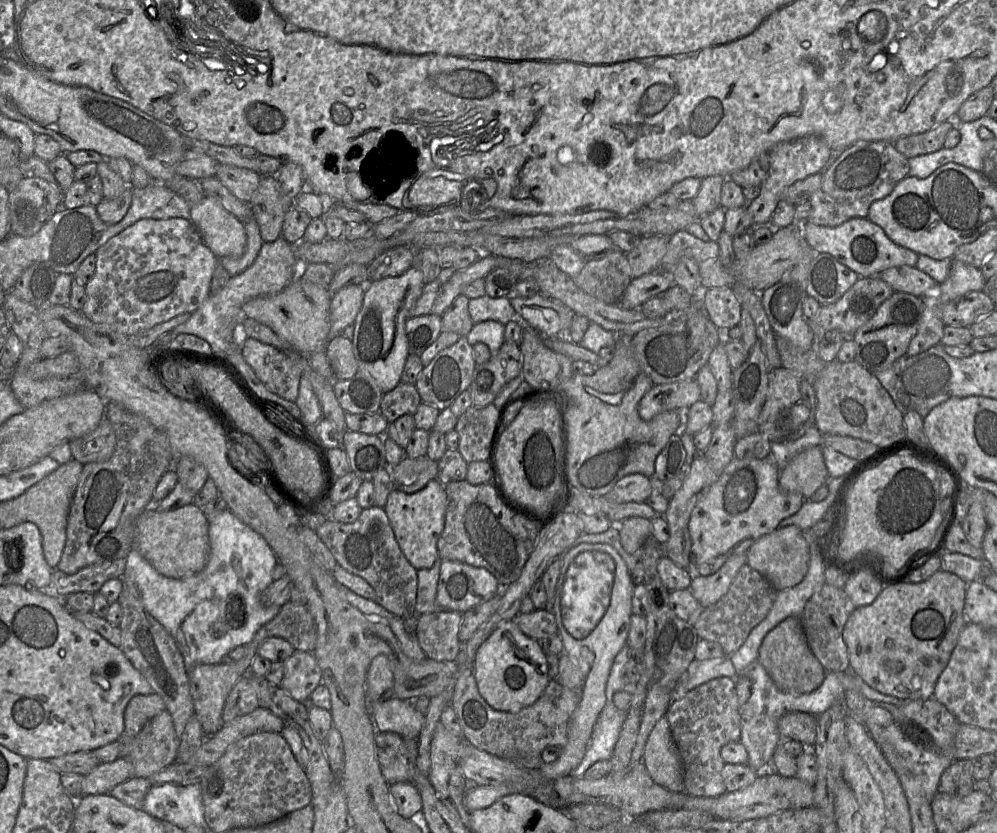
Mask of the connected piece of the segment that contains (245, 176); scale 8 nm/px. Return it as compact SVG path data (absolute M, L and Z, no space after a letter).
M222 163L218 164L215 173L215 177L232 195L247 204L258 188L261 176L255 171Z

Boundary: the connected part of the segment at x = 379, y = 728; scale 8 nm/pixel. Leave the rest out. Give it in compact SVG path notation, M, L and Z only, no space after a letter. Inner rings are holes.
M390 699L369 703L370 714L377 732L395 732L403 738L418 739L424 725L424 714L407 700Z

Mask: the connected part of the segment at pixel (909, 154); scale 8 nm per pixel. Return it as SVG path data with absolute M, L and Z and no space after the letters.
M942 122L927 132L899 138L893 145L908 159L933 153L943 148L945 138L953 128L953 123Z

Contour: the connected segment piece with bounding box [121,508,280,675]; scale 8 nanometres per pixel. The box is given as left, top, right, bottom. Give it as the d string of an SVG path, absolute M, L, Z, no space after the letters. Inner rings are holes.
M228 508L208 523L210 553L205 567L197 574L182 579L166 577L132 548L121 578L136 585L146 610L174 638L188 675L196 665L222 663L232 649L249 643L256 631L280 610L277 605L266 607L260 602L260 594L274 581L272 571L277 564L265 538Z

